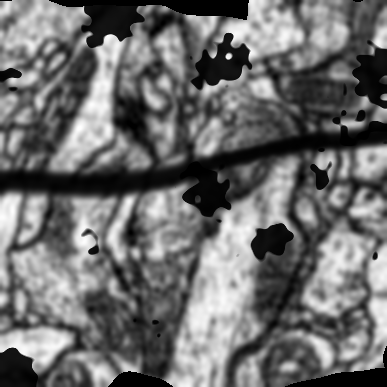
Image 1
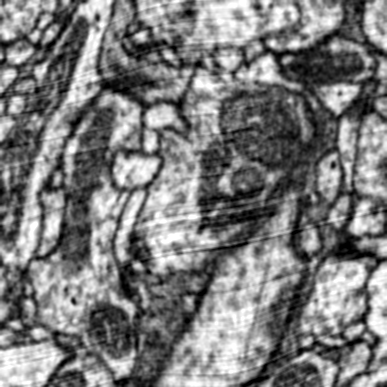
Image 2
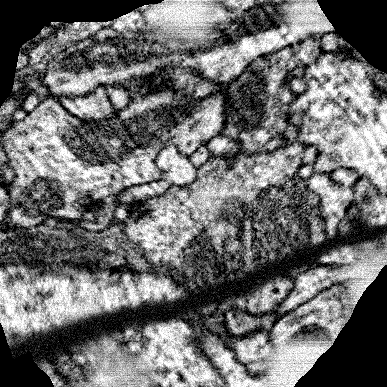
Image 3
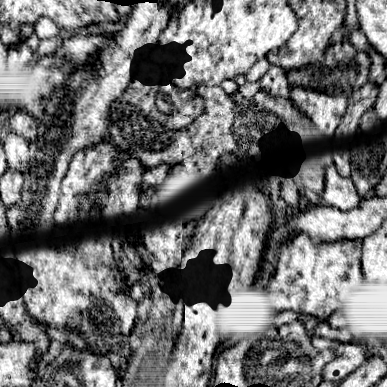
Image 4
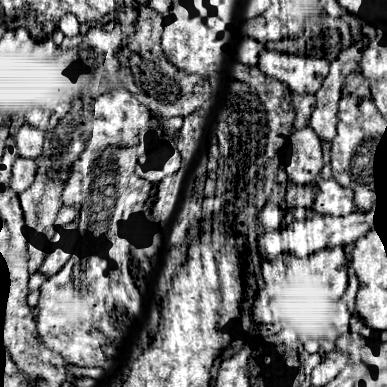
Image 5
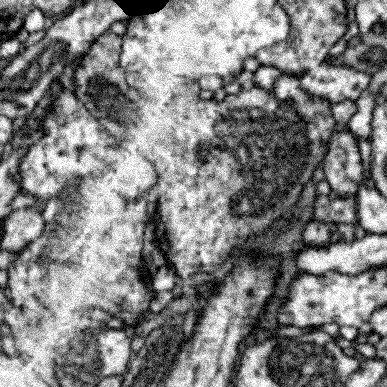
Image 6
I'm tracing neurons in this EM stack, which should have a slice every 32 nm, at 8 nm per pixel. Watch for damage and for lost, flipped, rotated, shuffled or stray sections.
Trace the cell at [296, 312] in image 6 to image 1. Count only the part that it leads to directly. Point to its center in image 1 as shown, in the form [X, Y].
[338, 285]

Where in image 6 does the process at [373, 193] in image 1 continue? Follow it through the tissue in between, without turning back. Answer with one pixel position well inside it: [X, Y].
[375, 213]

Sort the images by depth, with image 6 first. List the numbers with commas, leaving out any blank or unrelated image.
6, 5, 4, 3, 2, 1

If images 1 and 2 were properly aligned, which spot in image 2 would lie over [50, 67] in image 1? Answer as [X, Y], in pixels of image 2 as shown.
[48, 40]

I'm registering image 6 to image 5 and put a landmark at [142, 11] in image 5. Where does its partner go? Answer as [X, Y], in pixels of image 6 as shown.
[105, 35]

